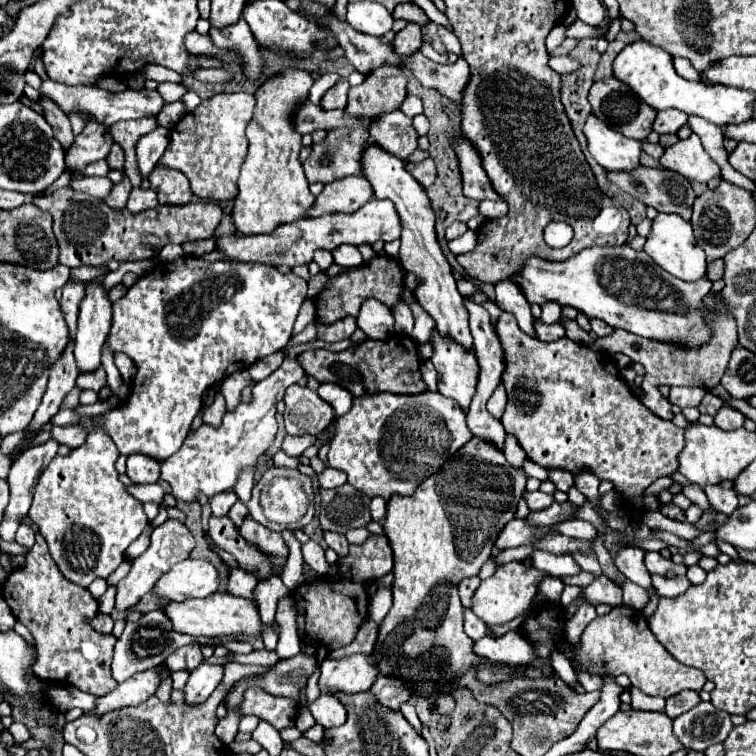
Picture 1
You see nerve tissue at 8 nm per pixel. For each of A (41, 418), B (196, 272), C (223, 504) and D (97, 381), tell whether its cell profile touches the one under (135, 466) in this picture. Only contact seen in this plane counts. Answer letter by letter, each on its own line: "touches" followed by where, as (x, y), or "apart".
A: apart
B: touches (145, 454)
C: apart
D: apart

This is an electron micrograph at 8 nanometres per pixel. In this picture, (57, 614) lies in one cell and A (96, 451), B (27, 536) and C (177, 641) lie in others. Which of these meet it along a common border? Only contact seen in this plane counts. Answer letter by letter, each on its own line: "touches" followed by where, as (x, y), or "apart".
A: touches (57, 564)
B: touches (34, 539)
C: touches (111, 663)

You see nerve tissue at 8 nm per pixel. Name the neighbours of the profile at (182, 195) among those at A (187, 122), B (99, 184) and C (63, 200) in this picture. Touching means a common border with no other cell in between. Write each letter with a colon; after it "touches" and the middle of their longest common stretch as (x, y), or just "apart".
A: touches (181, 172)
B: apart
C: touches (175, 204)

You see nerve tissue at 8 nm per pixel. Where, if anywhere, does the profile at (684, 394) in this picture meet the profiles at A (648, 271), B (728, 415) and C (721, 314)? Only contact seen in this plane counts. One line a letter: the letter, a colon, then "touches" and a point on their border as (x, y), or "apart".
A: apart
B: apart
C: touches (690, 385)

